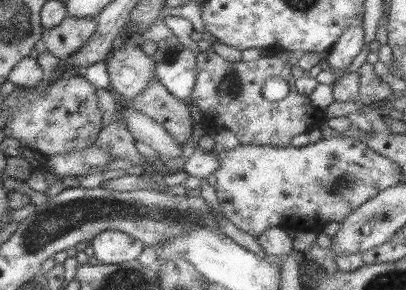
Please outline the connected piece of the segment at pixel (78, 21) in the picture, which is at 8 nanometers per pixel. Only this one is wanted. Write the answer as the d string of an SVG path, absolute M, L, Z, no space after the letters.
M67 16L61 24L44 30L41 39L46 50L58 61L63 61L89 41L96 30L96 25L95 18L92 16L86 16L86 18Z

